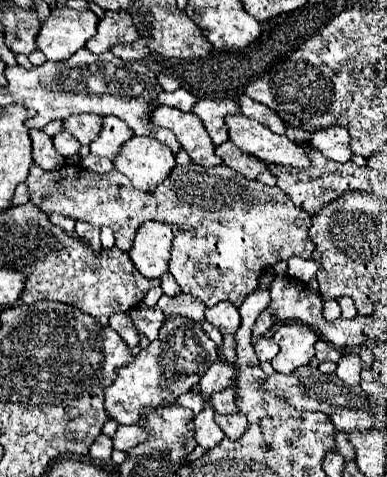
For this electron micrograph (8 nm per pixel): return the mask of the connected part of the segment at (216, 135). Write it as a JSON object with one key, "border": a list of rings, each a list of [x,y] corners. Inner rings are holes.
{"border":[[[203,98],[193,106],[193,112],[203,120],[211,140],[219,146],[229,138],[225,118],[231,114],[241,114],[241,108],[235,100],[229,100],[229,98],[223,98],[223,100]]]}

